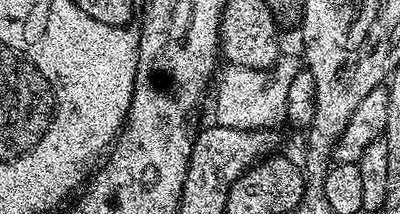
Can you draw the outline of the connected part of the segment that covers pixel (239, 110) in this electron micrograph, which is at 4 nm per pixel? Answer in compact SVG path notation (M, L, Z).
M286 54L280 57L272 68L262 71L236 65L225 67L226 70L219 73L218 81L214 86L214 92L215 88L217 92L216 104L220 107L216 112L217 118L215 119L217 123L221 126L240 130L275 129L280 126L280 123L283 125L287 119L287 93L290 90L291 83L294 82L295 74L301 71L302 68L301 61L298 58L297 60Z

